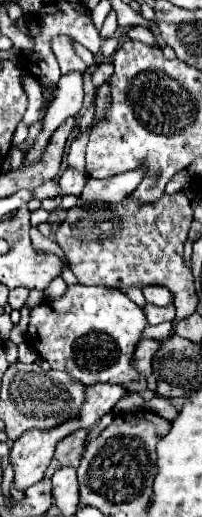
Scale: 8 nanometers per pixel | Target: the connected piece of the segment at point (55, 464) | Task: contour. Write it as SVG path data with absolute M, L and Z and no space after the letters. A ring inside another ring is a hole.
M76 430L70 436L66 436L64 440L58 442L54 460L48 466L48 470L46 470L46 478L50 478L56 470L60 470L64 466L78 468L80 458L82 458L82 452L84 452L84 440L86 440L86 436L88 436L86 430Z

